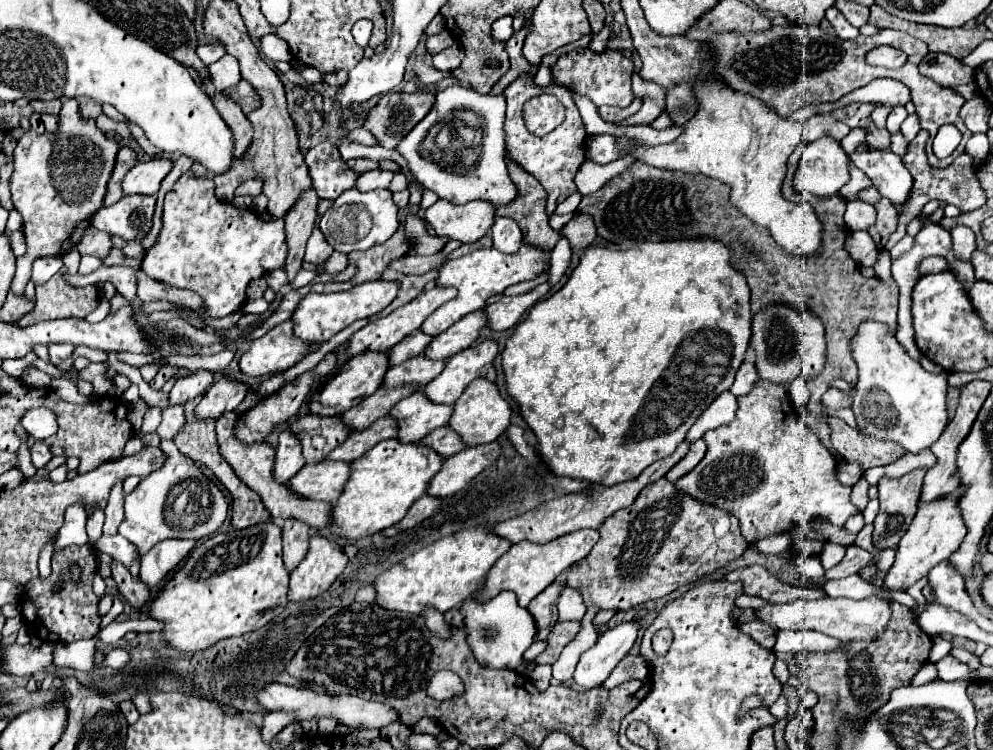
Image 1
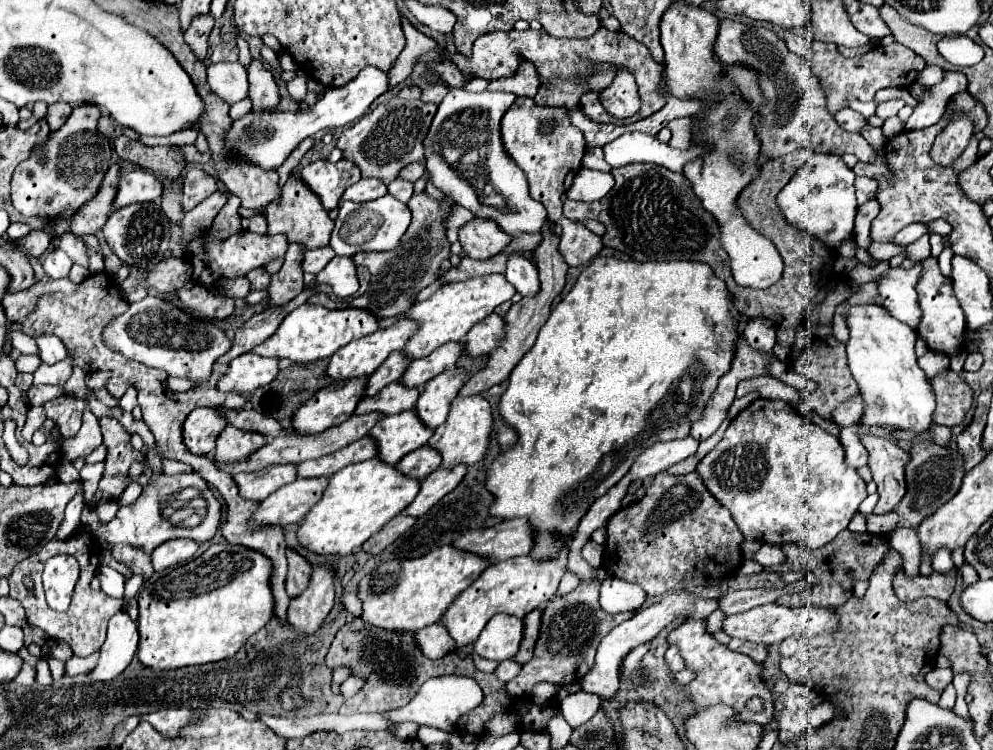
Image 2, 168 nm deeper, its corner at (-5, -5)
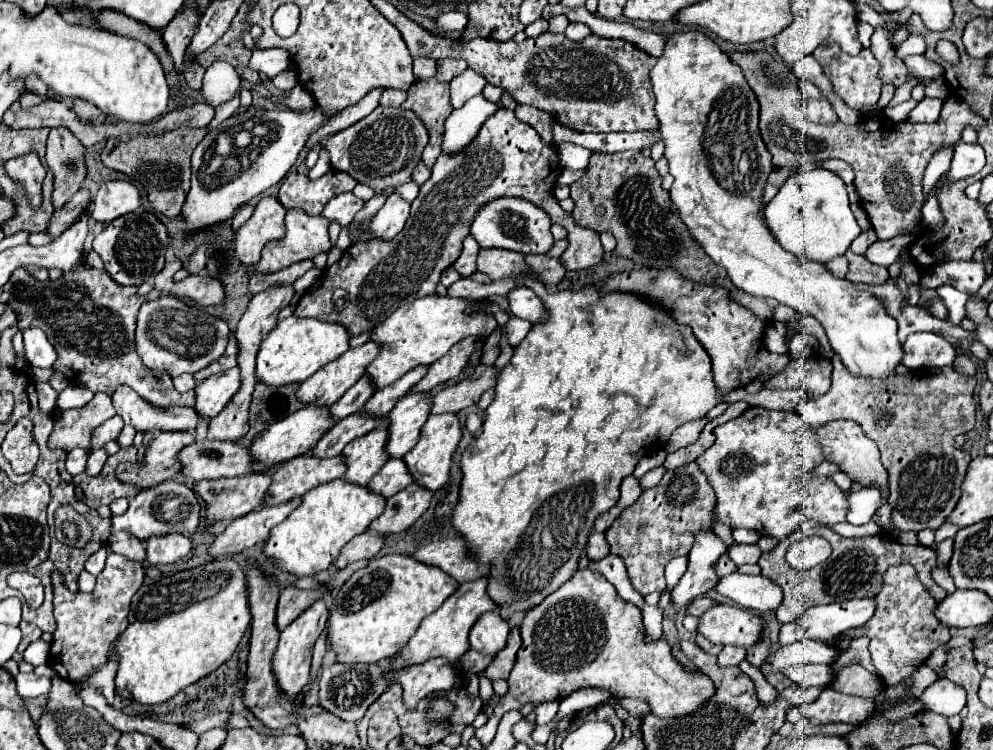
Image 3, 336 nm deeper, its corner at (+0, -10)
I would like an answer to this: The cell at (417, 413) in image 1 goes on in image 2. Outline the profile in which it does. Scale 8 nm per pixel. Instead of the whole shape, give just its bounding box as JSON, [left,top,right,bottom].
[370,409,434,463]

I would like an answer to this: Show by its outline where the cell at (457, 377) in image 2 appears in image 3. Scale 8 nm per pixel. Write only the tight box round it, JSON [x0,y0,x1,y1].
[387,394,431,458]

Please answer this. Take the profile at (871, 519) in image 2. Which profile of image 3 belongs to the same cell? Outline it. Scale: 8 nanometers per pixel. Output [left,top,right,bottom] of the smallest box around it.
[797,354,977,532]

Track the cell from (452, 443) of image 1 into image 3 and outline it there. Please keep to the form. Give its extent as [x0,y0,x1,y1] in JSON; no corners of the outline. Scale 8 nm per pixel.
[367,458,413,498]

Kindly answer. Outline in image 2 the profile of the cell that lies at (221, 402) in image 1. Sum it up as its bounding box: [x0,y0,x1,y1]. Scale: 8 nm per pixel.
[184,407,226,453]

